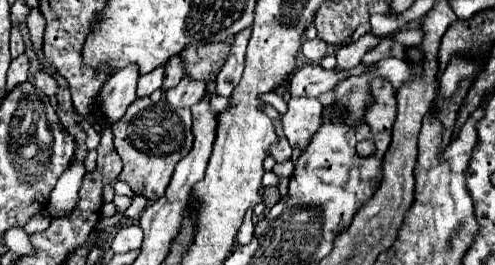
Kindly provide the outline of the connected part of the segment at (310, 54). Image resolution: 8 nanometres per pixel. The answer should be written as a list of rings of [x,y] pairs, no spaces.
[[[318,38],[306,40],[306,42],[302,44],[300,52],[302,52],[308,60],[312,60],[312,62],[320,62],[320,60],[328,54],[328,44],[322,42],[322,40],[318,40]]]

